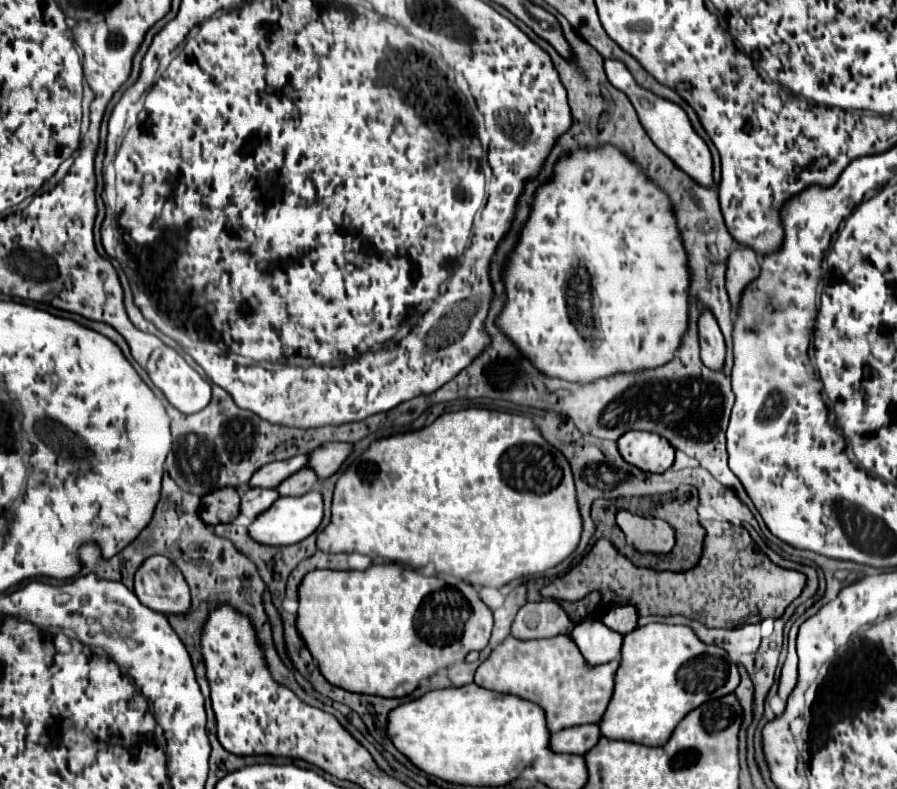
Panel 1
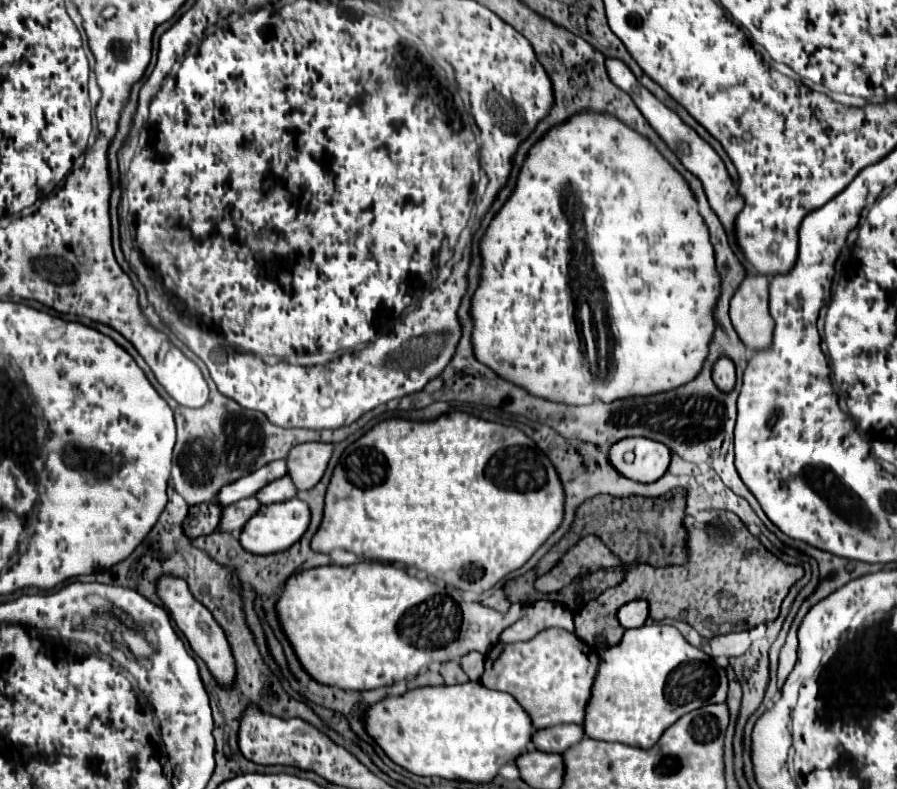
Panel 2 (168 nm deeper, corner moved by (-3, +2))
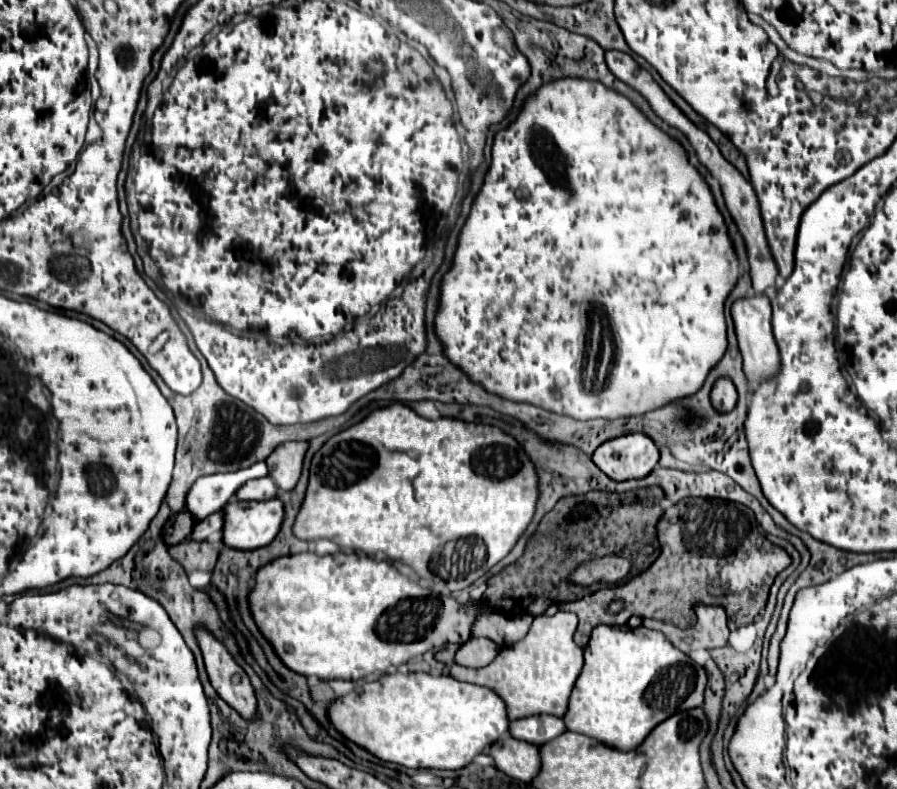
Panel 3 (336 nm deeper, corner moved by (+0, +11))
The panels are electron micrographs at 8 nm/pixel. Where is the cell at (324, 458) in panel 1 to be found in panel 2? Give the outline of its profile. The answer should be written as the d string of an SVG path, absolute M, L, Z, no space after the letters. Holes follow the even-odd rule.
M302 443L288 453L288 477L296 491L312 489L324 475L332 455L330 443Z

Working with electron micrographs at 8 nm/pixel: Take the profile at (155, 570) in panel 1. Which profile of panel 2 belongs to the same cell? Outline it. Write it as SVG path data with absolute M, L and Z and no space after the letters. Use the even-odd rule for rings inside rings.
M164 577L158 583L158 595L164 601L164 605L170 609L178 629L186 635L190 647L194 649L194 653L208 665L208 671L212 673L212 677L218 681L220 687L234 687L232 683L236 681L236 665L234 665L234 655L230 649L230 643L226 641L226 635L222 631L222 627L214 621L212 613L202 605L196 603L196 599L192 599L188 585L180 579L172 579L172 577Z

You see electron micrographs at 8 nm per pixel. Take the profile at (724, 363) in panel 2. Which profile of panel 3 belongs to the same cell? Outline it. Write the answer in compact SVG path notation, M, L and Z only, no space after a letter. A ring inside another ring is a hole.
M721 376L715 384L713 384L713 390L711 390L711 402L717 410L731 410L737 402L737 390L733 386L733 382L727 378L727 376Z

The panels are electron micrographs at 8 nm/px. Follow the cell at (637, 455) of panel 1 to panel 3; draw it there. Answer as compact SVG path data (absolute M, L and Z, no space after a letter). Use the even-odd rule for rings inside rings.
M641 432L623 434L603 442L593 452L593 462L613 480L631 480L647 476L659 462L657 444Z

